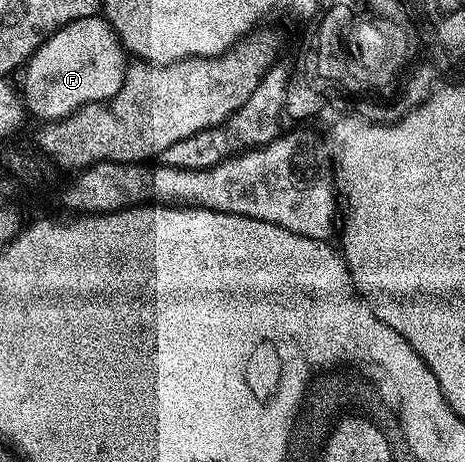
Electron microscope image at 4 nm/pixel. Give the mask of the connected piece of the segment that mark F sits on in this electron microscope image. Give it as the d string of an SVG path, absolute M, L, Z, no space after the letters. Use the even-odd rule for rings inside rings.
M83 18L55 30L23 67L22 98L29 115L40 120L67 118L79 106L91 102L106 102L122 88L124 74L129 68L126 51L120 37L107 18ZM44 98L48 102L44 102Z

